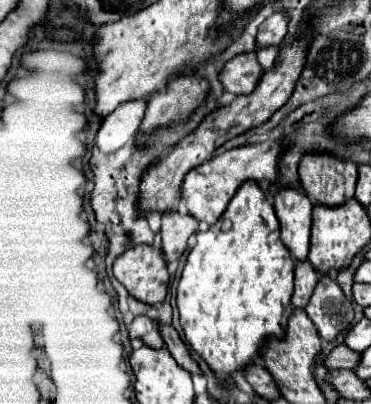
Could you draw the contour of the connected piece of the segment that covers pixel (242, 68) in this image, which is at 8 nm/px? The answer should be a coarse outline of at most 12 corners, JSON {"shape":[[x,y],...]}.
{"shape":[[255,53],[239,55],[221,73],[233,95],[253,93],[265,69]]}

